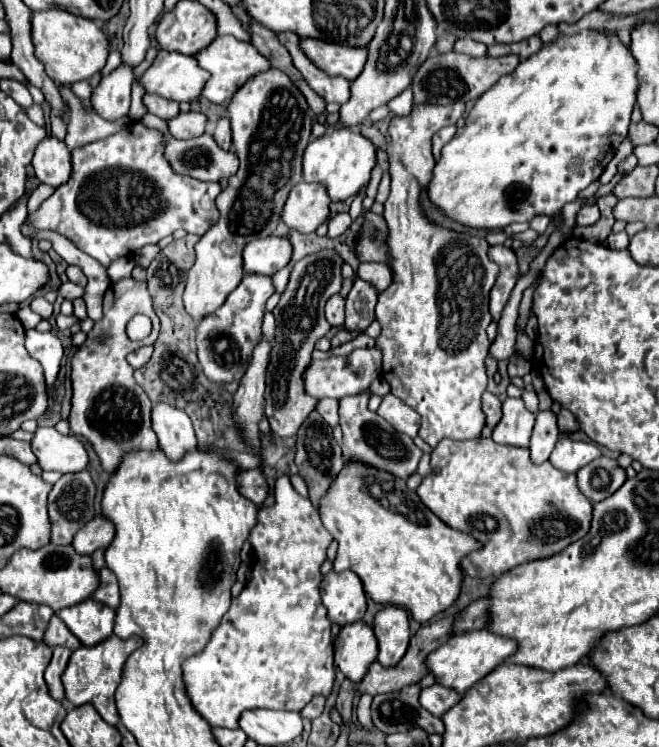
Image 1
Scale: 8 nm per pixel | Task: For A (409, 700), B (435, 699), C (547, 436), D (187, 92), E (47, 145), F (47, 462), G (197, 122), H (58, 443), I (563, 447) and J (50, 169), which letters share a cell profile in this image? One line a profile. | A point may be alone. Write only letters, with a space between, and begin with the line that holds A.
A
B
C
D
E J
F H
G
I

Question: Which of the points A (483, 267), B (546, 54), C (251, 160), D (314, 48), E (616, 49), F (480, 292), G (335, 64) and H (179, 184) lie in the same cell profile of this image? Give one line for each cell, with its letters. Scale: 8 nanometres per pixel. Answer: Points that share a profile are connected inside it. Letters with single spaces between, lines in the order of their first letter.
A F
B E
C
D G
H

